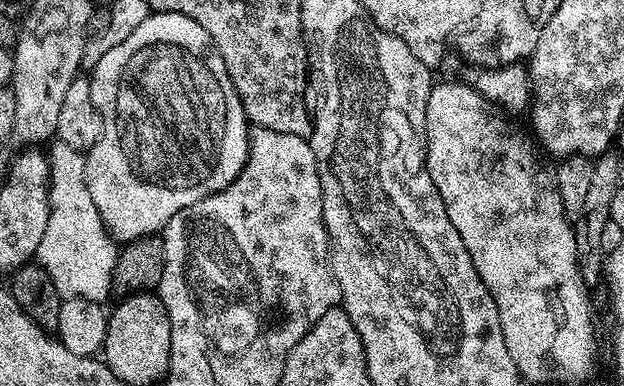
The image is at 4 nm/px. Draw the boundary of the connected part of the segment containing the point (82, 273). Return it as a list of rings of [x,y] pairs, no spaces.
[[[54,139],[47,148],[49,168],[49,216],[43,239],[39,242],[36,261],[55,283],[55,290],[64,299],[81,297],[87,301],[104,303],[112,291],[114,264],[117,261],[118,247],[112,236],[106,231],[98,207],[95,206],[94,193],[86,175],[86,155],[78,148],[68,146]]]

